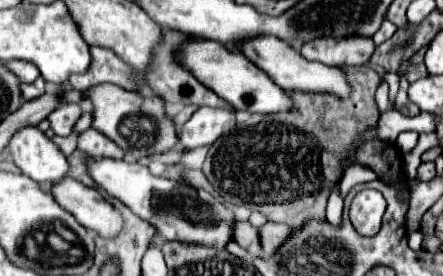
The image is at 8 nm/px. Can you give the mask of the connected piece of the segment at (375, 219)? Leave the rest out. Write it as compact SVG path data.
M359 190L351 202L351 210L349 210L349 218L353 228L361 234L361 236L373 236L381 230L381 220L383 220L383 212L387 208L387 202L383 198L383 194L379 190Z

